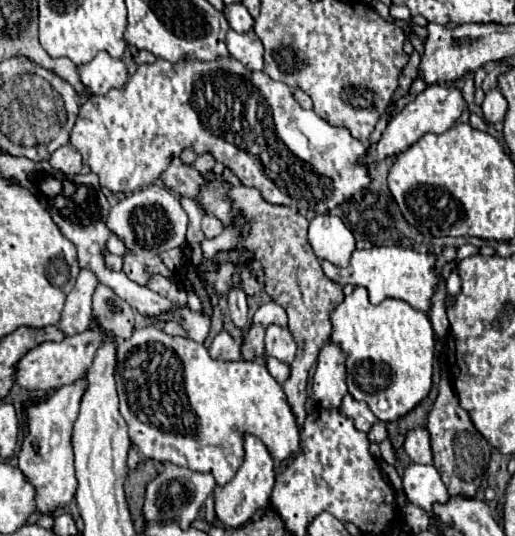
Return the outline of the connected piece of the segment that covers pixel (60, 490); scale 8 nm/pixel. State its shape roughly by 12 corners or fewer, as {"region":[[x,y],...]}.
{"region":[[86,379],[26,407],[18,467],[50,513],[76,493],[72,425]]}

